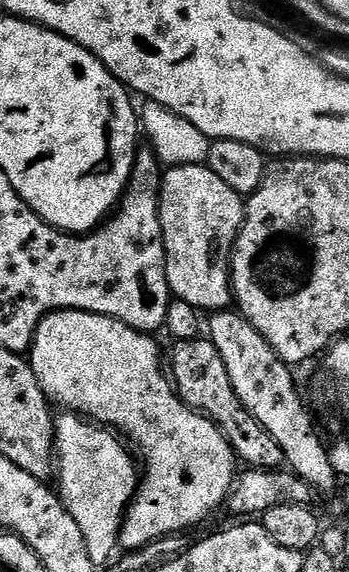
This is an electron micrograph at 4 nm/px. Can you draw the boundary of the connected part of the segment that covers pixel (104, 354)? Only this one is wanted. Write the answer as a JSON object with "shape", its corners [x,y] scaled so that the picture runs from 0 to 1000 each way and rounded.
{"shape":[[[146,545],[106,570],[100,594],[89,601],[83,617],[89,645],[95,654],[106,654],[106,668],[123,687],[135,691],[138,701],[155,703],[160,708],[169,705],[181,717],[195,722],[223,724],[287,745],[304,745],[327,752],[344,764],[361,766],[378,778],[387,774],[398,781],[401,792],[395,790],[395,795],[404,799],[410,820],[398,850],[387,857],[387,869],[378,871],[375,881],[364,886],[364,897],[352,902],[352,918],[341,928],[341,958],[352,962],[413,958],[418,951],[433,951],[444,944],[467,944],[476,937],[536,934],[544,923],[587,914],[628,886],[636,890],[648,883],[650,869],[662,864],[662,851],[670,850],[679,830],[679,816],[673,818],[679,799],[673,788],[662,785],[656,773],[639,762],[639,753],[596,727],[579,727],[573,720],[556,720],[513,692],[513,687],[501,684],[493,666],[473,649],[470,631],[467,636],[456,631],[456,608],[444,603],[444,593],[441,586],[381,577],[370,570],[358,570],[358,563],[347,563],[321,552],[292,552],[264,545]]]}

